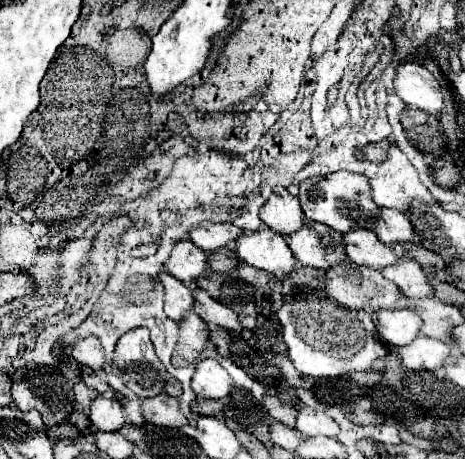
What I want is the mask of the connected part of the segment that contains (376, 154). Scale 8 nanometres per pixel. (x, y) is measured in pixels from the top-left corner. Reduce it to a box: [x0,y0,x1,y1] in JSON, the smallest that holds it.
[363,140,389,162]

